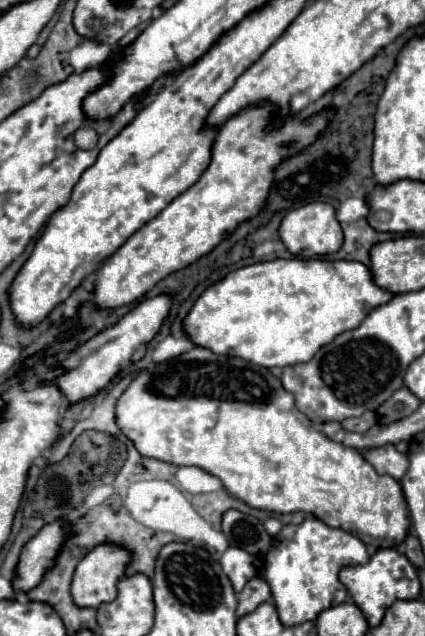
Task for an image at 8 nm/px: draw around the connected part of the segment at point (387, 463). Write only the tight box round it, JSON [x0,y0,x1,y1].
[363,445,409,479]

